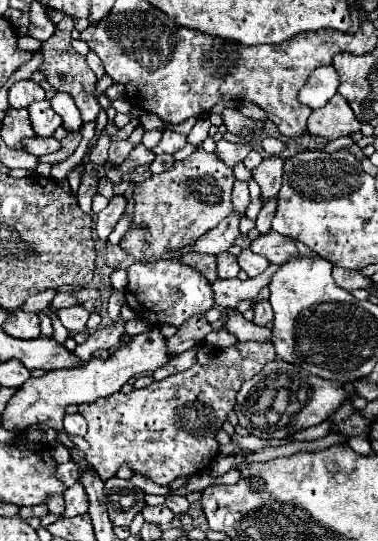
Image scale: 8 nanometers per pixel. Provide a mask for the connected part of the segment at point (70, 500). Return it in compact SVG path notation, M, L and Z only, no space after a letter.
M75 482L71 488L67 488L63 498L65 498L65 514L63 516L79 516L79 514L87 512L89 500L85 498L85 490L83 490L81 482Z

